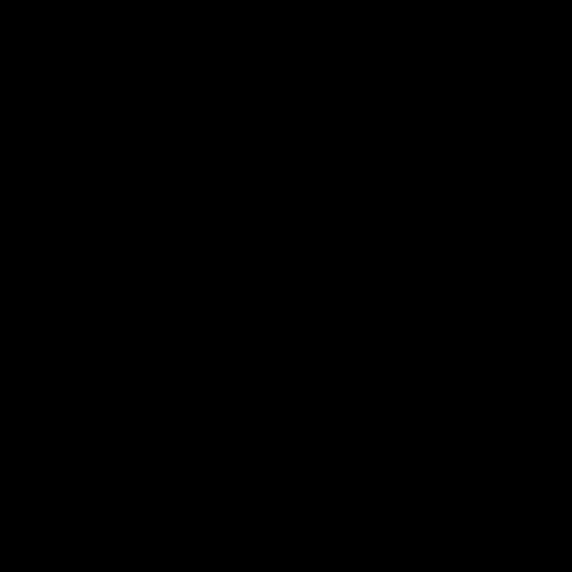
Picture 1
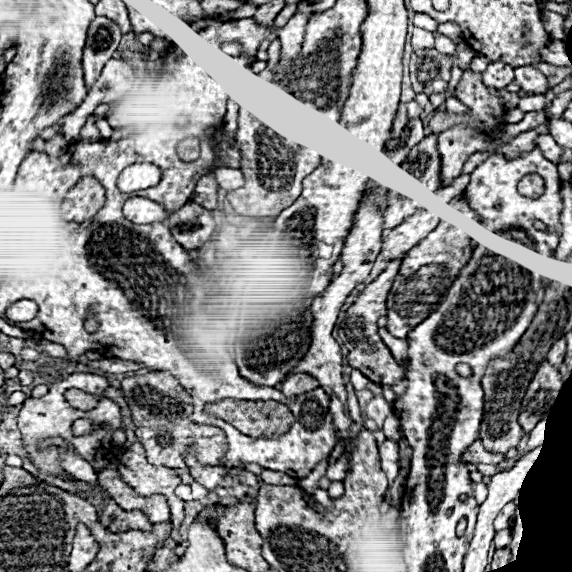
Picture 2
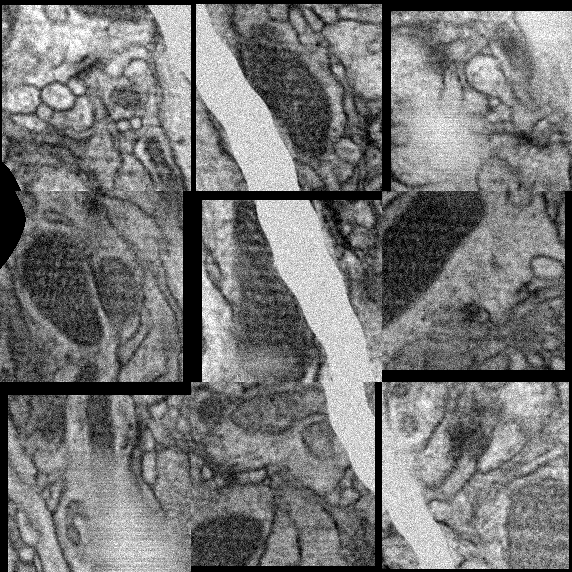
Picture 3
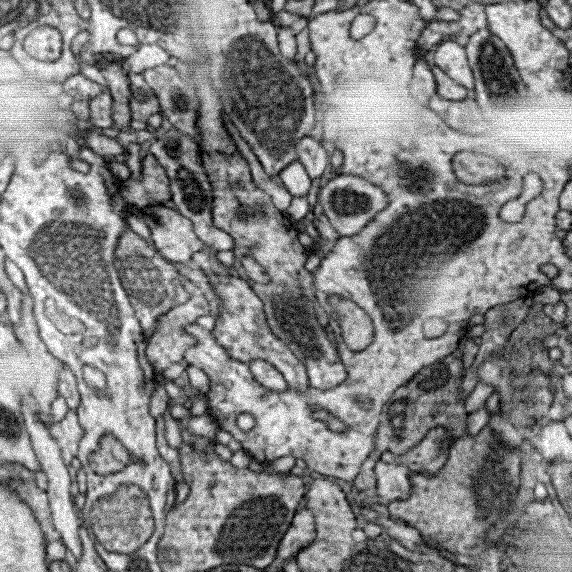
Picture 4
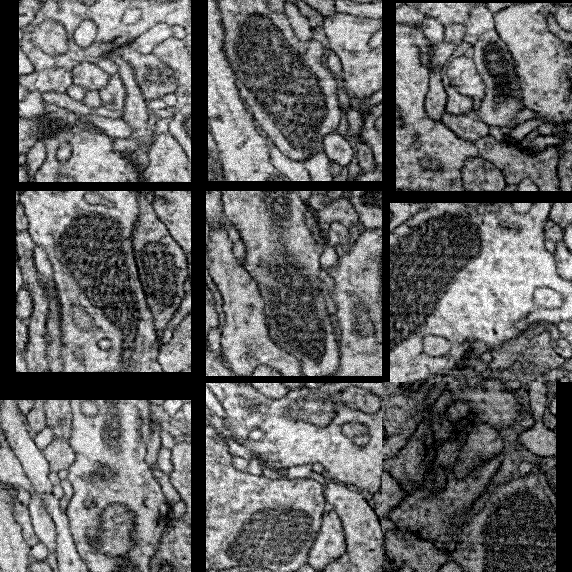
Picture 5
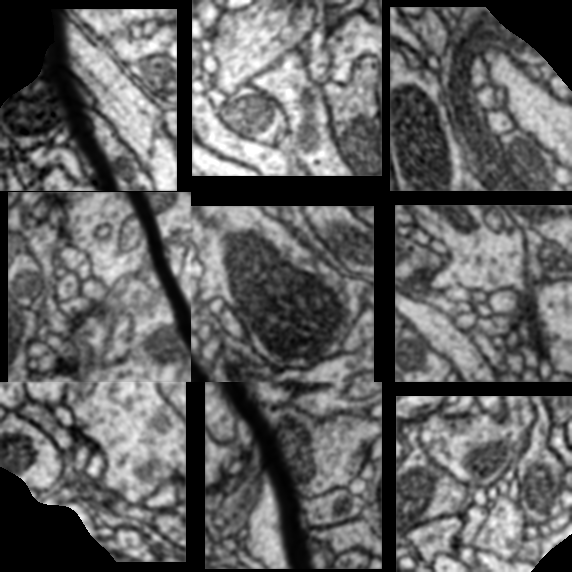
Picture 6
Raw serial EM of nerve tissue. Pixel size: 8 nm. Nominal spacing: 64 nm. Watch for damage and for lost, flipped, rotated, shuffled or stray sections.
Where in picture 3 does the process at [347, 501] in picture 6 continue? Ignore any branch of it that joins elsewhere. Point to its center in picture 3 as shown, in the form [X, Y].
[436, 463]

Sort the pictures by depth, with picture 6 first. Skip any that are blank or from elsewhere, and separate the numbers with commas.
6, 2, 3, 5, 4

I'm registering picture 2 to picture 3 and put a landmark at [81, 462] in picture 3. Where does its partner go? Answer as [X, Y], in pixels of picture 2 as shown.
[459, 456]

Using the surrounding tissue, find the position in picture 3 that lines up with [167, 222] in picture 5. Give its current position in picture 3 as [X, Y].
[126, 241]

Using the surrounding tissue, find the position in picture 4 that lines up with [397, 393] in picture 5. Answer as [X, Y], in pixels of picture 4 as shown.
[422, 390]

